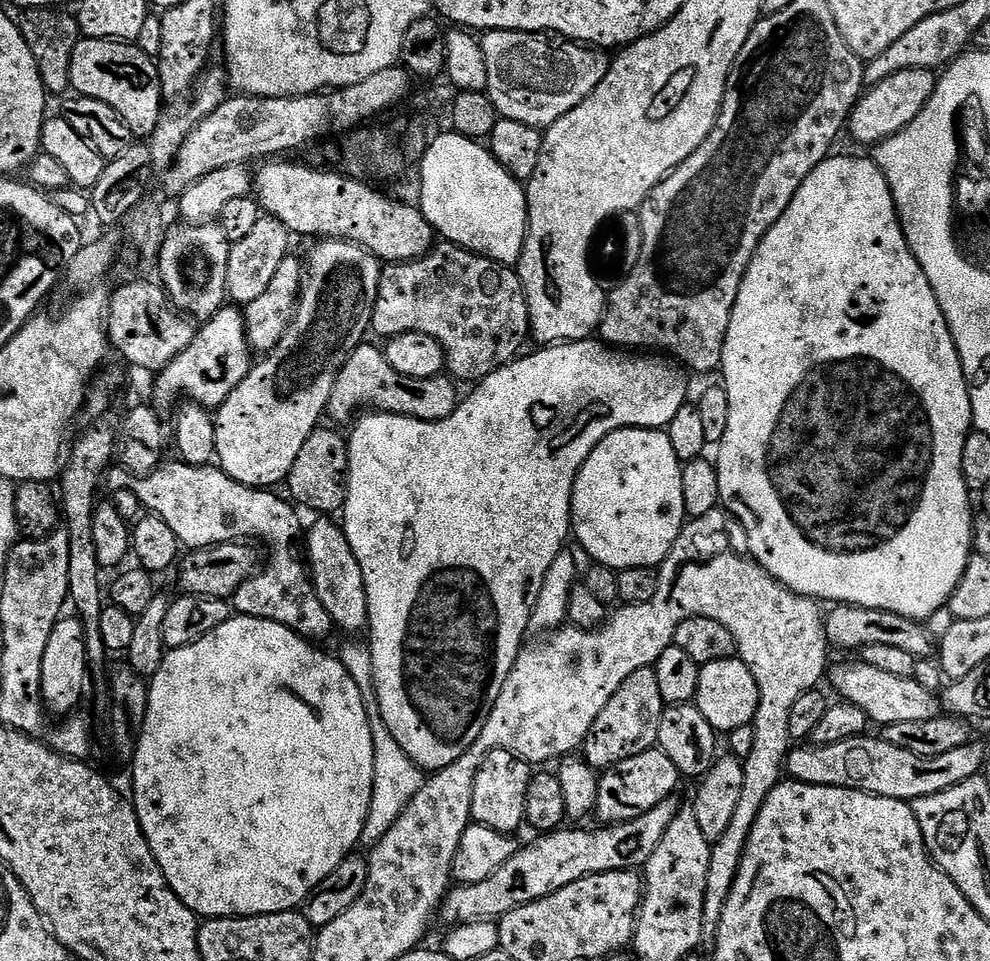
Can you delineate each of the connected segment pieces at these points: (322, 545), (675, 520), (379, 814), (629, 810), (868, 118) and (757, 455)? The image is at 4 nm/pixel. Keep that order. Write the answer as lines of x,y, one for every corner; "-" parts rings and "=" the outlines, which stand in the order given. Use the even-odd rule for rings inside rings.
316,518
312,529
307,529
308,556
306,564
310,569
310,579
316,587
322,606
330,614
333,625
337,629
345,628
348,632
363,629
368,622
368,599
362,578
362,566
358,566
358,558
354,558
354,550
350,550
350,542
346,538
343,527
332,518
=
620,428
611,432
586,458
586,462
580,467
580,473
576,475
576,481
572,487
572,526
574,540
577,540
586,551
592,555
591,559
598,564
604,564
607,568
656,568
663,564
664,559
672,553
673,544
680,539
680,533
684,530
686,513
682,502
682,461
678,454
674,454
674,446
670,446
670,438
667,431
654,428
=
367,647
348,648
342,653
342,659
350,678
358,685
362,693
362,706
366,706
366,718
370,722
370,734
374,738
374,790
372,801
368,807
366,826
360,835
360,844
371,846
377,844
390,828
398,820
404,808
422,790
426,776
416,763
394,742
394,734
386,726
386,722
380,713
380,703
376,693
376,679
372,669
372,653
=
660,747
647,748
642,754
634,754
634,758
626,758
613,768
603,769
599,777
597,815
604,822
623,822
633,820
658,806
673,795
676,783
681,783
680,771
666,758
=
911,68
910,70
898,70
898,74
890,74
882,82
871,85
861,95
855,108
852,110
848,124
852,136
860,144
874,146
886,136
892,136
895,132
900,132
930,102
930,98
936,89
938,76
930,68
=
829,155
827,160
823,160
813,172
804,179
802,186
798,186
798,194
786,206
782,218
774,222
771,230
762,238
746,274
742,278
742,286
738,290
738,298
732,307
732,317
730,326
726,330
724,339
724,362
722,373
724,380
722,386
728,392
730,398
730,422
726,425
726,434
722,442
718,445
717,456
714,456
716,473
718,474
718,494
723,511
728,511
738,523
744,527
744,536
748,539
748,548
751,559
755,560
768,575
779,584
783,584
791,592
796,592
799,596
809,597
817,602
823,600
833,600
833,605
856,604
860,608
873,608
883,612
893,612
907,620
917,622
927,621
927,616
935,614
939,608
943,609
948,603
948,599
954,594
962,574
966,570
969,560
974,555
974,545
972,543
972,530
974,527
974,504
968,501
970,489
966,486
964,475
962,474
962,446
966,442
968,433
973,431
972,407
970,406
970,394
968,393
968,383
962,370
962,362
958,358
958,350
954,346
954,338
946,326
946,318
942,314
942,306
938,306
938,298
934,298
934,290
918,262
914,258
912,247
906,242
904,231
900,225
900,215
896,212
893,204
892,192
881,170
877,167
873,159
863,160
860,156
836,156

